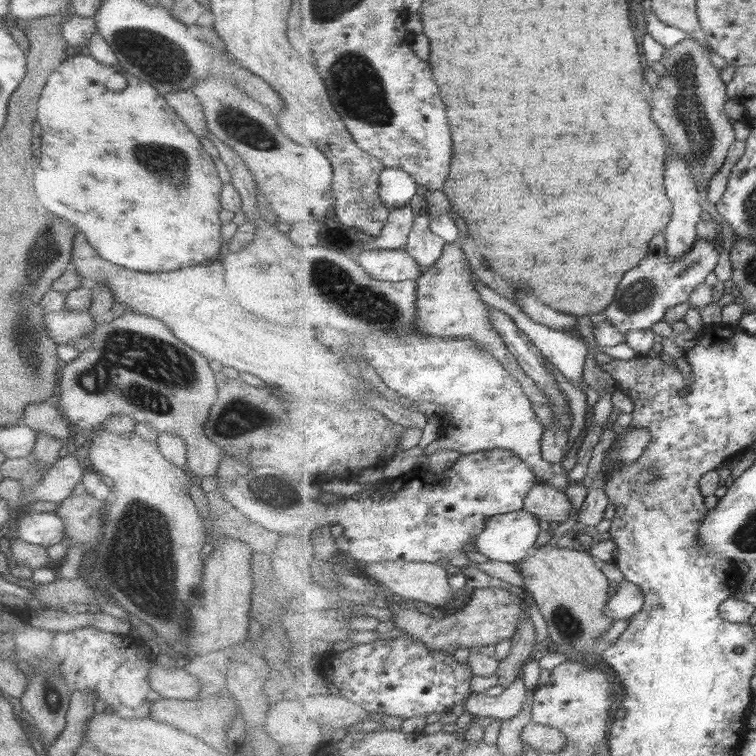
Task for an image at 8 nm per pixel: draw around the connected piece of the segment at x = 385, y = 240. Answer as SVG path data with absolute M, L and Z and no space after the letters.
M409 205L403 208L393 208L381 235L373 240L373 244L367 242L365 246L361 246L358 251L354 252L354 257L363 250L403 249L407 245L416 218L413 208L410 208Z

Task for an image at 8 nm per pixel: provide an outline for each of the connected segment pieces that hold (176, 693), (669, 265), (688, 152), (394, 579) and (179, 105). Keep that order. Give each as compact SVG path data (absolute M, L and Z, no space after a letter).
M152 663L147 677L149 687L161 698L191 700L200 692L198 679L187 674L181 665L167 667Z
M703 238L695 242L689 254L685 254L675 262L668 255L643 258L641 264L629 270L629 274L625 274L625 278L621 280L615 300L604 312L606 321L611 322L624 335L629 330L640 331L651 328L653 324L664 320L669 309L689 301L693 291L699 285L705 284L711 272L715 272L717 262L719 262L719 252L715 244Z
M693 37L687 38L667 51L667 74L653 90L651 106L653 120L665 132L670 145L670 155L683 156L693 170L699 188L709 186L713 176L727 162L727 152L735 142L735 130L725 114L725 104L730 100L728 86L721 80L720 68L713 66L707 46Z
M391 561L365 568L365 575L389 593L401 596L405 601L418 601L430 606L440 606L451 602L452 591L449 588L450 574L440 563Z
M189 88L178 92L165 94L166 104L181 118L189 131L200 140L206 139L207 128L200 100L192 94Z

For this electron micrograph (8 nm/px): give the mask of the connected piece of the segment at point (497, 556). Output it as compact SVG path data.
M523 508L489 518L472 549L489 561L520 564L531 556L539 534L539 518Z

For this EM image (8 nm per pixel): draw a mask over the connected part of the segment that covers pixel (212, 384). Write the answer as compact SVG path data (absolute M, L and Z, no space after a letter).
M126 310L119 317L110 318L96 324L89 332L91 346L73 358L71 362L63 363L59 376L59 410L72 426L74 431L86 436L91 430L103 427L103 420L113 414L125 414L134 423L142 422L155 432L173 432L177 434L186 446L186 460L183 470L194 479L203 476L215 476L219 462L227 454L221 447L211 443L203 435L203 424L207 420L209 408L217 398L217 380L214 372L207 365L207 359L195 350L177 340L163 322L156 318Z

